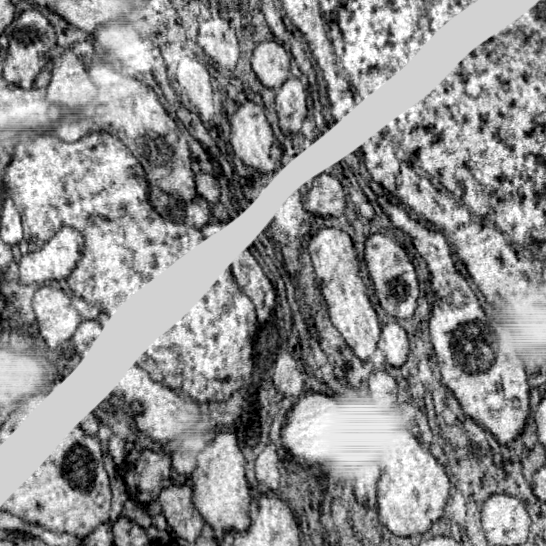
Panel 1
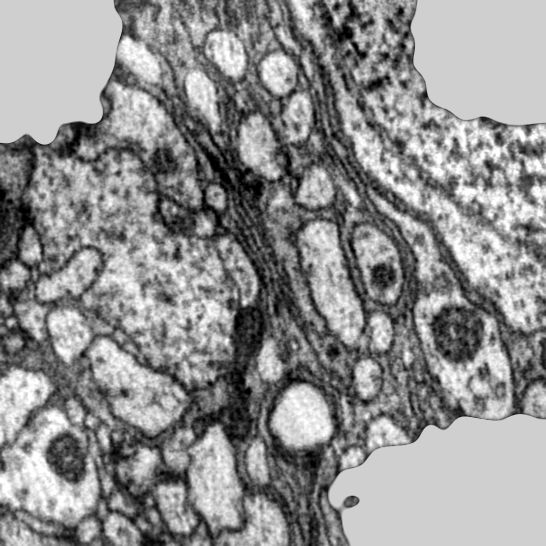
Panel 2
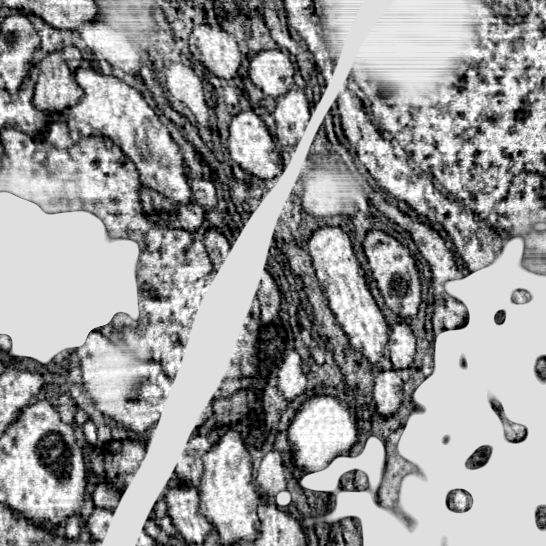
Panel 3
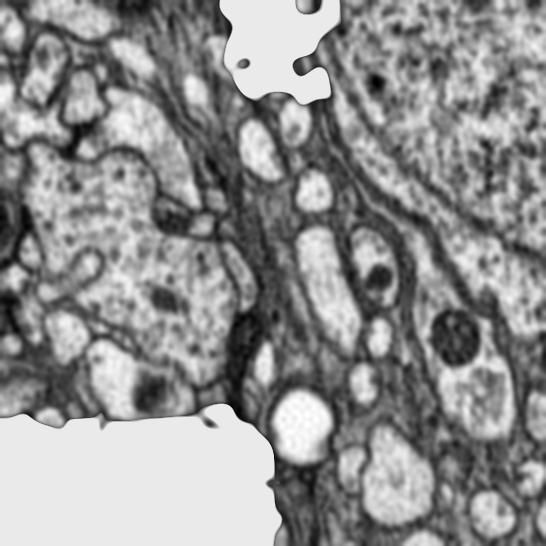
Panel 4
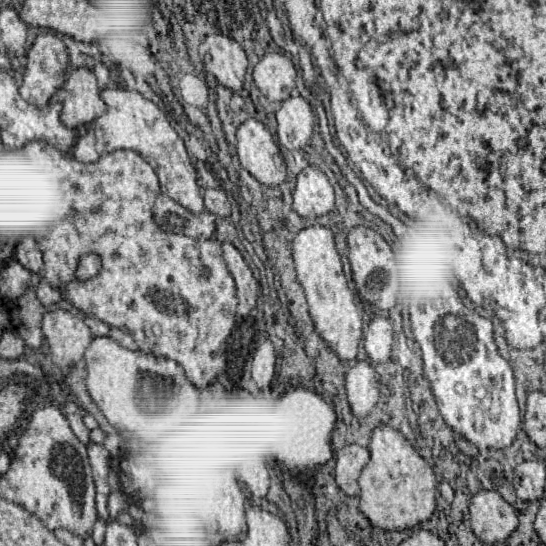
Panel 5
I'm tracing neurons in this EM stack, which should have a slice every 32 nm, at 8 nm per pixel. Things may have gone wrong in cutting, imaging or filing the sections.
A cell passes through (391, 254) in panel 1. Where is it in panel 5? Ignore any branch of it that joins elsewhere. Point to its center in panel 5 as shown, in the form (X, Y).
(377, 277)

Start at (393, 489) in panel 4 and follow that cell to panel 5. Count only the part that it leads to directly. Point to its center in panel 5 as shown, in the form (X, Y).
(398, 487)

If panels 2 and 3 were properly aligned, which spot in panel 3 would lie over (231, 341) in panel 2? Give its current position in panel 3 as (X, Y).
(254, 352)

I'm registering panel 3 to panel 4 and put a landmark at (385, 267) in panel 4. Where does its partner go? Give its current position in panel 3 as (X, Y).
(403, 276)

